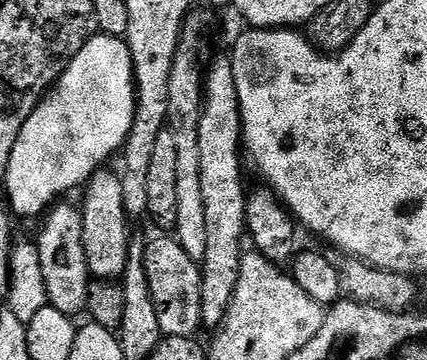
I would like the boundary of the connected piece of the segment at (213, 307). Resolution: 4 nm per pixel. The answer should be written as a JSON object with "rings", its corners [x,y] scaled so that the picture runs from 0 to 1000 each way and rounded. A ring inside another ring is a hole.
{"rings":[[[536,161],[513,175],[494,172],[478,208],[478,306],[464,339],[459,378],[464,375],[461,428],[468,433],[466,483],[473,492],[473,533],[480,542],[478,575],[482,600],[492,608],[487,642],[487,692],[482,717],[471,722],[473,747],[473,883],[480,906],[508,911],[527,889],[539,858],[539,842],[553,814],[562,742],[567,736],[567,653],[578,650],[576,558],[581,528],[567,500],[567,431],[571,442],[571,389],[567,383],[567,267],[553,247],[548,178]]]}

